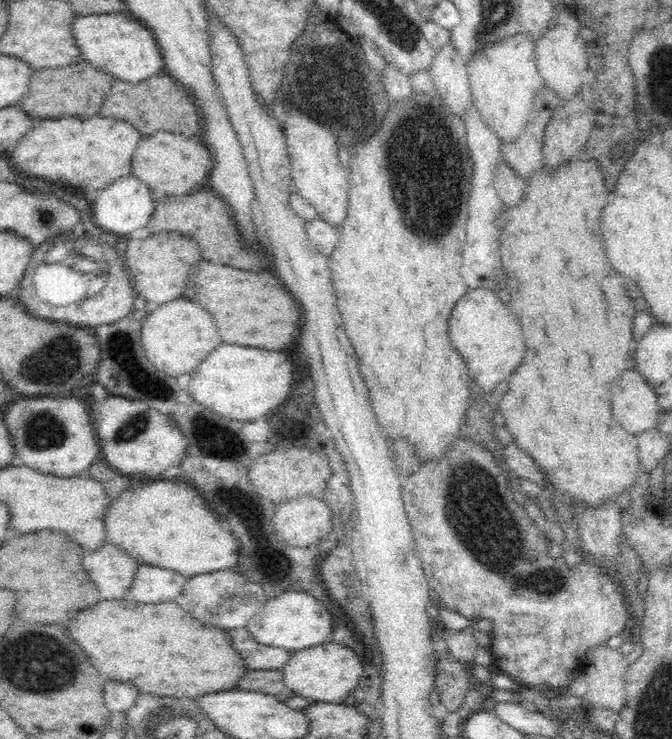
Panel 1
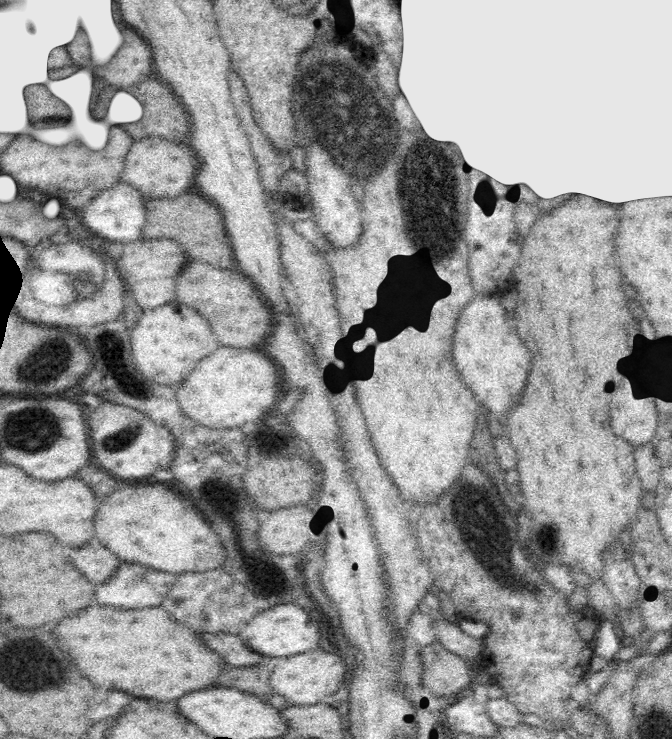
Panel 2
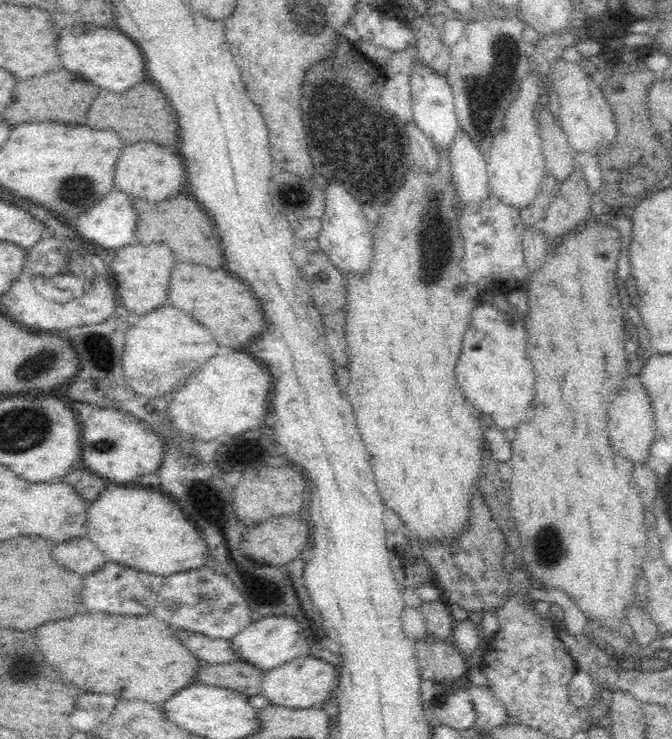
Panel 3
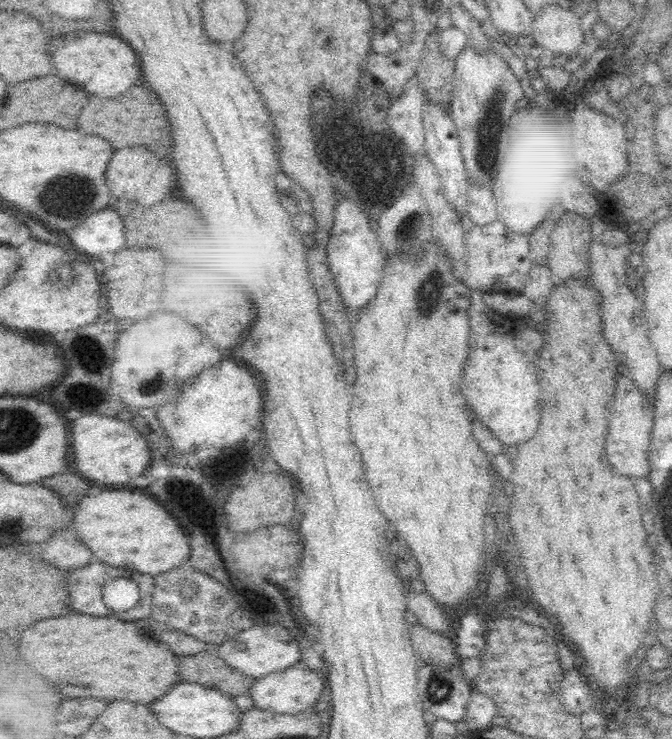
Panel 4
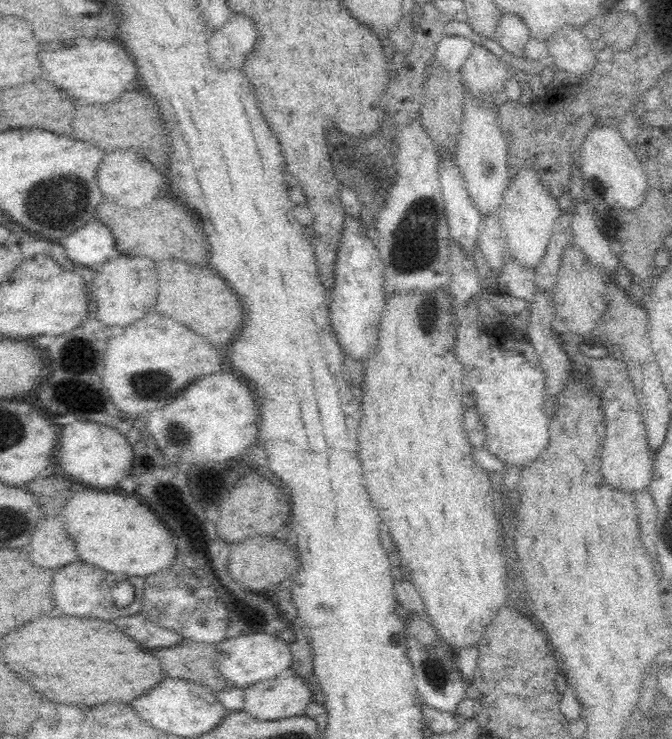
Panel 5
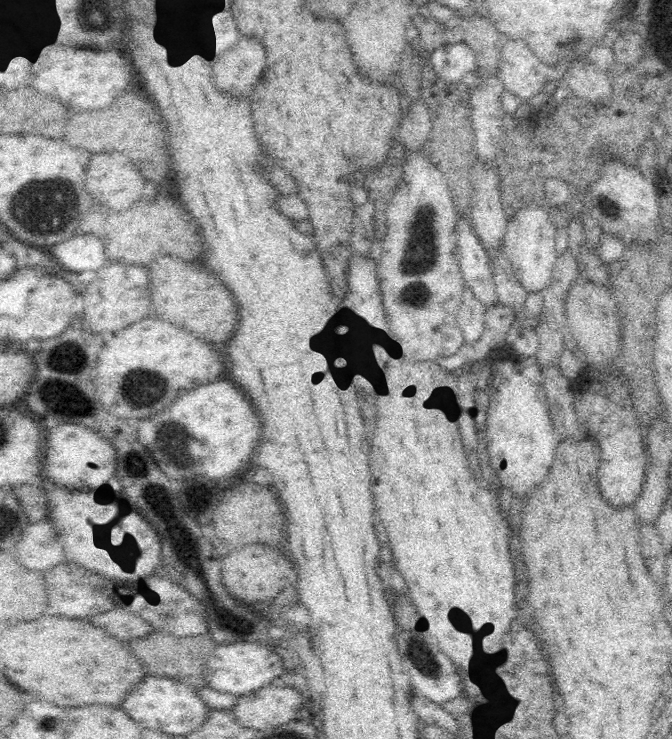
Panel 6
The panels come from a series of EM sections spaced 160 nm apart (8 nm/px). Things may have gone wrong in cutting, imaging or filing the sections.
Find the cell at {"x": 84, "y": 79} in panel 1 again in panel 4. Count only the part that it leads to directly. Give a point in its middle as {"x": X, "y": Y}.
{"x": 49, "y": 99}

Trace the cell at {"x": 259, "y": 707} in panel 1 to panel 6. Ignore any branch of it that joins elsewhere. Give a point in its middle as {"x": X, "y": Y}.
{"x": 158, "y": 704}

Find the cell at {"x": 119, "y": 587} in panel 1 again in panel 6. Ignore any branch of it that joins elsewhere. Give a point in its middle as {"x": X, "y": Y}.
{"x": 38, "y": 548}

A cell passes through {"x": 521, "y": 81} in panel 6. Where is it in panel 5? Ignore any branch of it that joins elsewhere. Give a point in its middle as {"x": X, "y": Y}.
{"x": 512, "y": 35}

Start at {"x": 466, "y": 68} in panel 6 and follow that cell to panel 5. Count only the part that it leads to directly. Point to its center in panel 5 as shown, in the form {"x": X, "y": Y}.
{"x": 452, "y": 52}

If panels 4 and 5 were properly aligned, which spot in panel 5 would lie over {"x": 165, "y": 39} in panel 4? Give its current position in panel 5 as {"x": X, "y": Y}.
{"x": 165, "y": 39}

